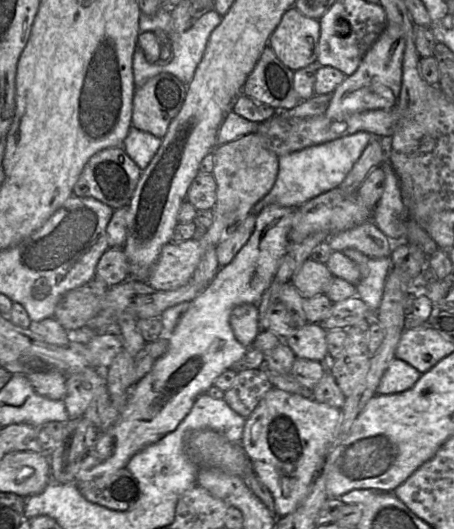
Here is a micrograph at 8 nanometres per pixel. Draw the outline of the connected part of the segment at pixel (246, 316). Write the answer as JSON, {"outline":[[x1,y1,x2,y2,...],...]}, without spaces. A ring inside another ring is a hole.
{"outline":[[244,303,235,306,229,319,235,338,250,348,261,331,257,304]]}

